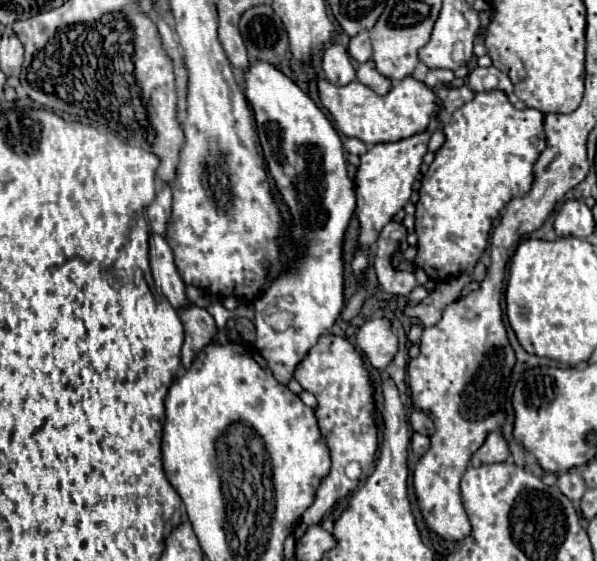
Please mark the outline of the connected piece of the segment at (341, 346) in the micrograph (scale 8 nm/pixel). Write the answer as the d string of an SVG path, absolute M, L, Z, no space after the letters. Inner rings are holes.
M325 334L319 338L319 342L309 350L305 360L297 366L295 380L303 386L303 390L311 392L317 398L315 416L331 452L331 470L317 488L313 504L301 516L303 524L313 526L321 522L321 518L335 506L337 500L349 496L349 492L353 492L359 486L359 482L369 474L375 462L375 452L379 446L373 398L375 388L361 352L347 338L337 334ZM349 462L361 464L361 480L349 480L345 476L345 466Z

